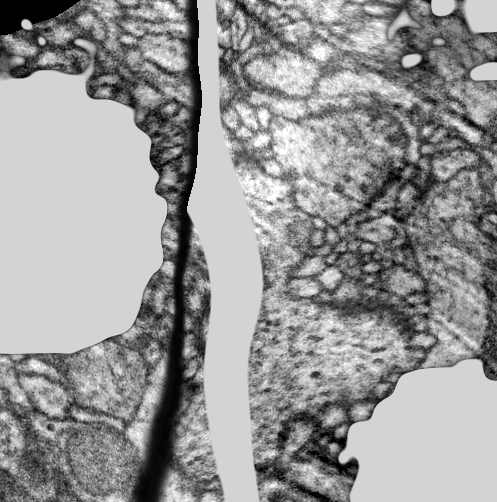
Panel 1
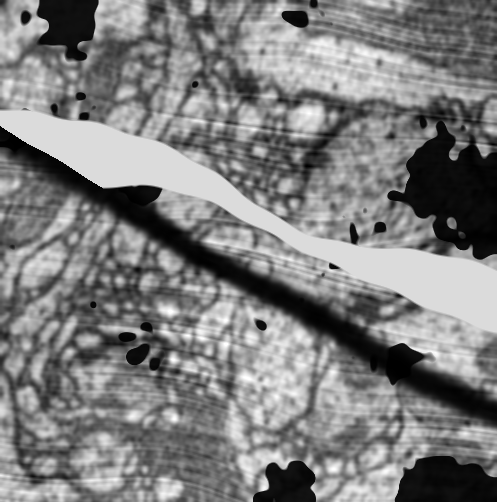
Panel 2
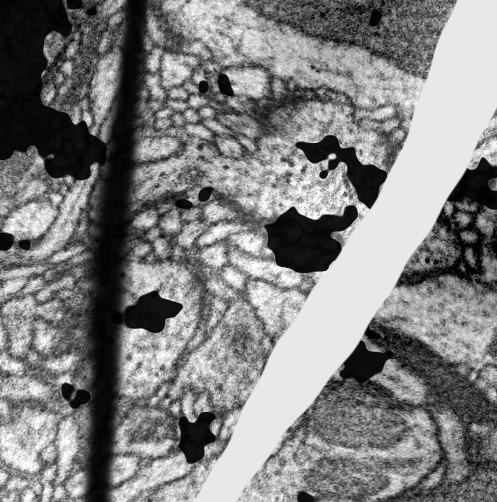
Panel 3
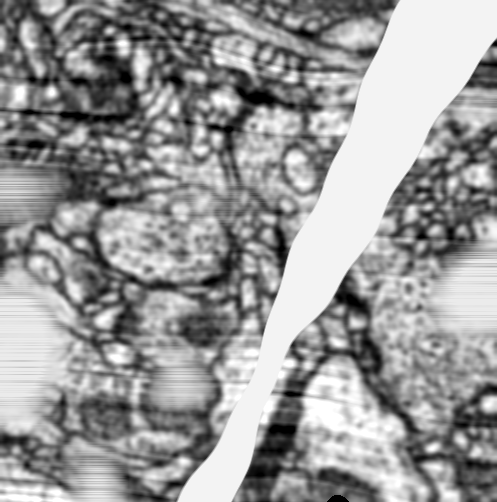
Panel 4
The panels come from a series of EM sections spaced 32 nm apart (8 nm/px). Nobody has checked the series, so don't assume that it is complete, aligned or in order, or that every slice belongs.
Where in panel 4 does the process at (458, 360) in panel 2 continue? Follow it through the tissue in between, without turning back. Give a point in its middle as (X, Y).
(345, 434)

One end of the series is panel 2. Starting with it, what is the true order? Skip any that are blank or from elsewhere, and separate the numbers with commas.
2, 4, 3, 1

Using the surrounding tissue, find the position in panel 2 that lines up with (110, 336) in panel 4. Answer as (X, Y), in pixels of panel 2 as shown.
(352, 458)

